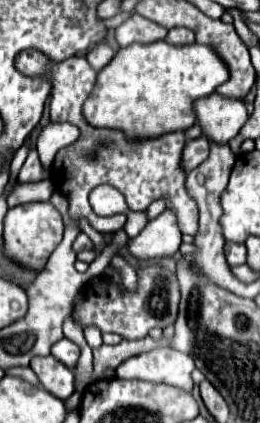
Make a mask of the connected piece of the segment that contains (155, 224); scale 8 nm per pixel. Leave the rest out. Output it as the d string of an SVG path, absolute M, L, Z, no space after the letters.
M166 208L158 218L150 220L146 228L128 242L128 250L138 260L152 260L162 256L174 256L182 244L182 234L178 230L178 220L170 208Z

